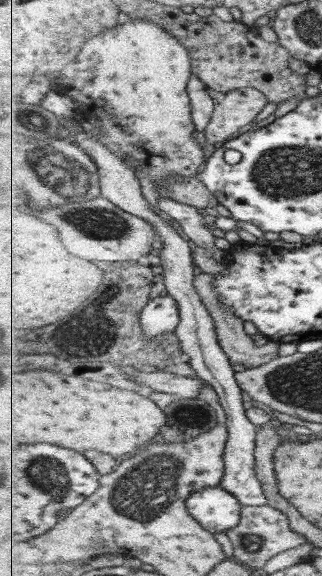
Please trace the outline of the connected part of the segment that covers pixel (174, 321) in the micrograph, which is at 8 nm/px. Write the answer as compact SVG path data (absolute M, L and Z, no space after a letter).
M169 294L155 297L141 312L140 321L147 339L169 331L176 332L181 322L180 304Z

